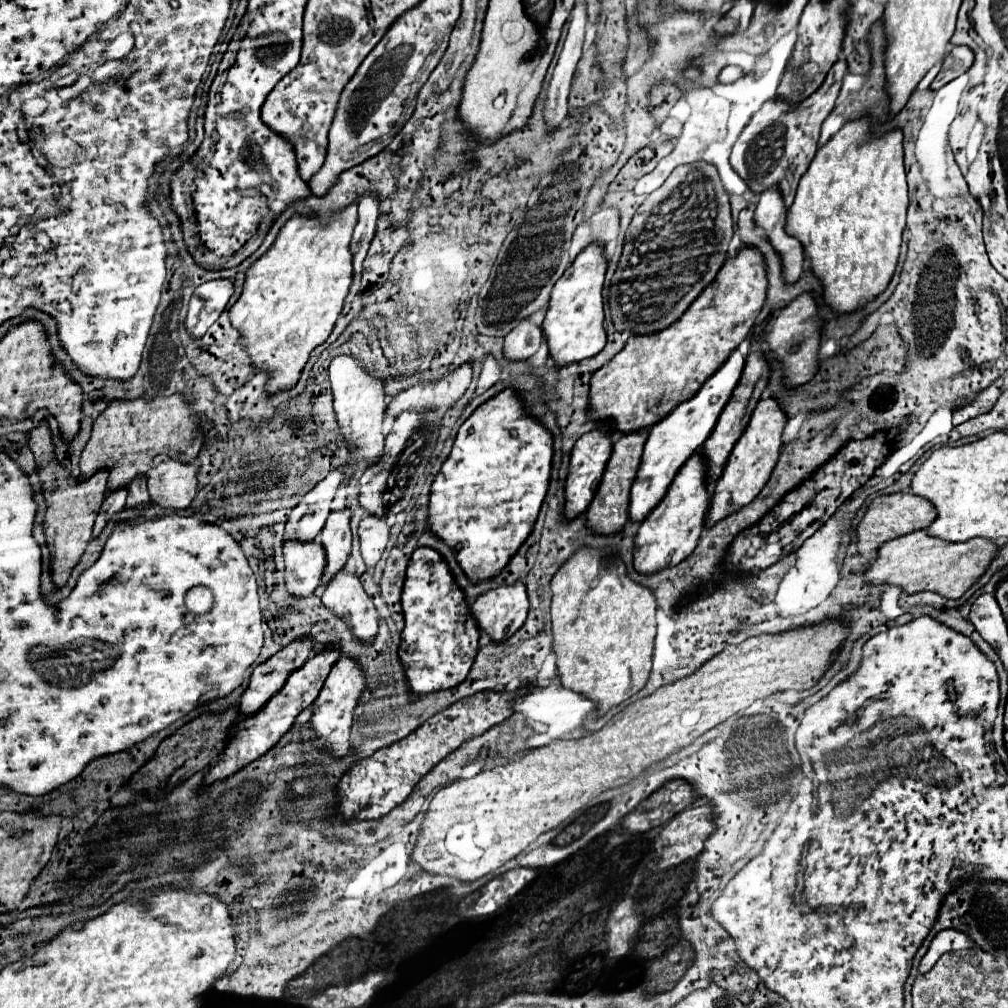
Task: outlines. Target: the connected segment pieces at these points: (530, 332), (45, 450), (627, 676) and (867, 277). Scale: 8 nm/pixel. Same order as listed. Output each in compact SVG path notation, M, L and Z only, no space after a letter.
M521 321L507 337L503 345L503 355L509 361L525 361L539 349L543 339L541 327L527 321Z
M41 423L41 427L33 429L31 433L31 439L29 439L29 447L33 449L35 457L53 457L53 441L51 441L51 433L49 433L49 427L45 423Z
M583 547L577 551L567 565L555 573L551 581L553 603L551 603L551 621L553 621L553 653L557 657L557 673L561 685L575 693L585 695L597 705L599 717L603 717L611 707L621 705L635 693L639 693L651 673L651 657L657 633L655 621L655 595L637 585L627 577L625 571L611 571L609 559L603 551Z
M857 119L845 123L825 147L819 147L811 169L801 177L795 203L787 213L787 233L801 241L805 255L811 261L811 271L823 285L825 303L835 315L853 313L887 289L901 253L907 207L909 189L903 165L903 135L899 129L875 139L869 133L869 121Z

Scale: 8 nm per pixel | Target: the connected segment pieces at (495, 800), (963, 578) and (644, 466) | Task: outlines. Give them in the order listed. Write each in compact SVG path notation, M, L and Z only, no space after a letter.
M825 619L817 625L797 627L777 635L763 633L749 637L739 645L727 645L721 653L713 655L691 675L667 683L659 687L653 695L627 705L601 731L575 741L553 741L545 747L531 749L525 755L513 757L507 763L483 769L483 773L475 775L473 779L459 779L443 787L435 793L421 823L419 839L411 855L413 863L417 863L425 873L449 875L461 883L471 883L493 873L509 859L517 857L517 851L523 851L541 833L555 829L573 811L581 809L585 803L589 803L603 791L621 787L637 779L647 767L665 759L671 753L677 753L715 725L723 723L727 717L747 709L757 699L765 699L773 693L789 689L811 689L831 667L833 655L843 647L847 637L849 627L843 621Z
M915 531L881 545L875 563L869 567L869 571L865 571L863 577L873 585L901 585L905 593L933 591L945 599L959 599L987 571L997 553L999 545L993 539L951 543L929 535L927 531Z
M733 351L729 359L703 383L703 387L697 391L697 395L681 405L677 405L663 421L653 425L649 429L649 437L645 443L641 467L637 471L635 483L631 487L631 501L629 501L629 519L635 523L641 523L653 509L659 505L659 501L665 497L671 481L675 479L677 471L685 465L685 461L701 449L705 439L711 435L719 413L727 405L739 377L743 371L745 359L739 351Z

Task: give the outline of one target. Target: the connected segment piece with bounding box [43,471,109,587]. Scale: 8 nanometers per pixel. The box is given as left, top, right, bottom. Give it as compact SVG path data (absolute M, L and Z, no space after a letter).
M97 471L91 479L83 483L63 481L61 485L45 493L47 513L43 521L43 533L47 545L51 547L51 579L55 587L63 587L67 583L73 567L79 563L87 543L91 541L91 529L107 493L107 477L107 471Z

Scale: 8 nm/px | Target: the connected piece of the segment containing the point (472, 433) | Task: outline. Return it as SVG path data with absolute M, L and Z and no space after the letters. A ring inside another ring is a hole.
M511 389L501 391L499 395L477 407L475 413L461 425L451 455L447 457L441 473L437 473L431 485L427 527L435 537L449 545L471 583L487 581L499 575L533 531L539 507L549 487L551 455L551 433L537 419L525 415L521 397Z

